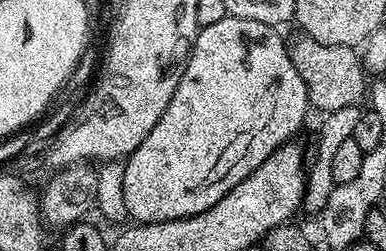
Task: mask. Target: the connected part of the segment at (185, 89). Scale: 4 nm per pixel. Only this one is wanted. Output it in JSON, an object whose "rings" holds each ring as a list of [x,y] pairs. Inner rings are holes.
{"rings":[[[227,16],[221,22],[213,22],[213,26],[199,29],[195,45],[191,47],[191,56],[187,59],[187,68],[183,72],[181,82],[177,86],[165,114],[161,114],[157,126],[153,126],[153,130],[149,130],[149,134],[145,134],[145,142],[141,142],[141,146],[137,146],[137,150],[133,150],[131,155],[126,157],[124,196],[127,215],[132,221],[140,224],[156,224],[157,222],[189,218],[209,210],[209,206],[221,202],[221,198],[225,198],[225,194],[229,194],[229,190],[233,190],[233,186],[237,186],[237,182],[249,178],[249,174],[253,174],[253,170],[257,170],[257,166],[261,166],[261,162],[265,162],[265,158],[269,158],[269,154],[276,152],[280,146],[288,143],[292,138],[298,137],[295,135],[298,134],[307,112],[309,113],[307,91],[305,82],[301,82],[301,74],[297,74],[293,62],[289,62],[287,40],[284,37],[279,37],[275,32],[278,31],[272,25],[236,16]]]}

